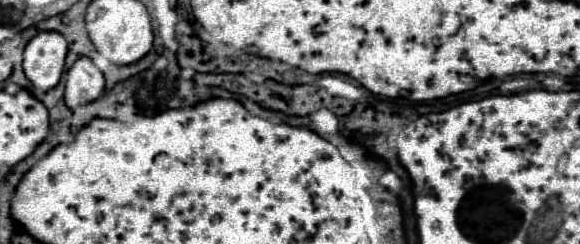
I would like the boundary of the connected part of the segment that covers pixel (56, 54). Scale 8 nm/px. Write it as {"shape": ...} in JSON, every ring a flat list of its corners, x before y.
{"shape":[[40,30,24,50,24,72,40,90,58,84,64,72,68,42,56,30]]}

